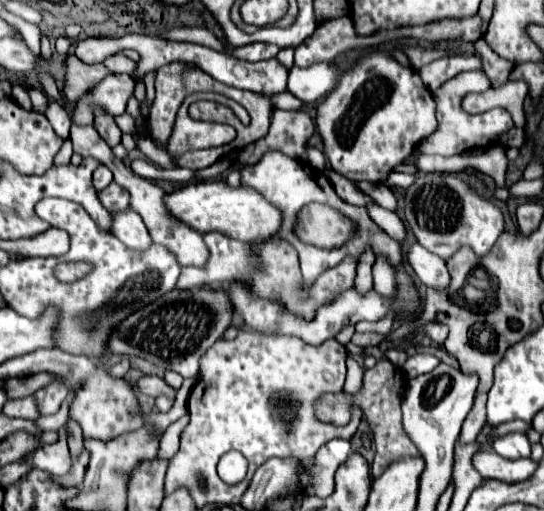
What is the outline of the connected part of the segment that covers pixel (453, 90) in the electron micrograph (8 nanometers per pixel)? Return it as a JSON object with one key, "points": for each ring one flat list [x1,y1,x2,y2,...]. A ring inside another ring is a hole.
{"points":[[464,71,454,75,452,79,448,79,438,91,434,91,434,101,438,105,436,109,436,119,440,121,440,127,436,133,432,133,430,137,426,137,420,143,420,149,424,153,438,153,438,155,458,155,464,149,486,149,490,145,496,145,498,133,504,133,508,129,514,127,512,117,506,109,490,109,486,113,478,113,478,115,470,115,462,109,462,99,466,93,480,93,490,89,490,81,486,77,484,71]]}

